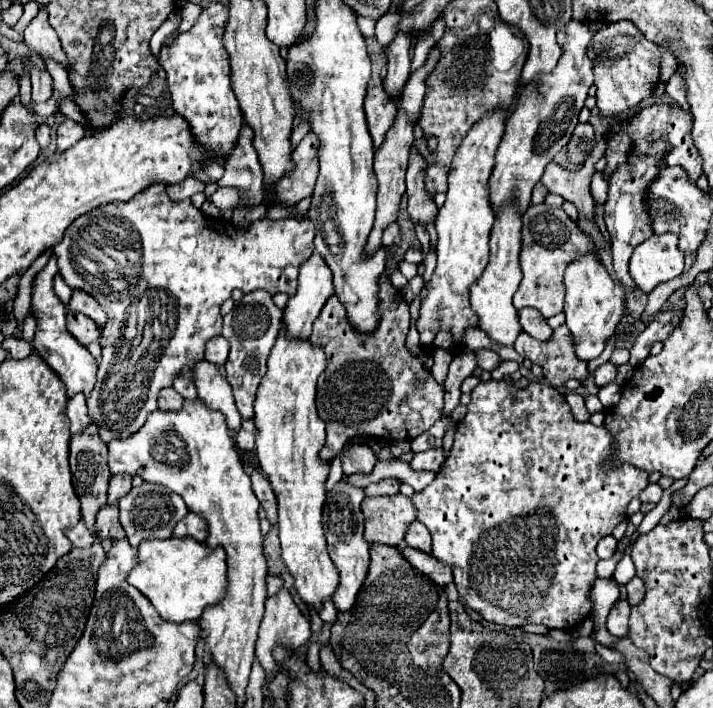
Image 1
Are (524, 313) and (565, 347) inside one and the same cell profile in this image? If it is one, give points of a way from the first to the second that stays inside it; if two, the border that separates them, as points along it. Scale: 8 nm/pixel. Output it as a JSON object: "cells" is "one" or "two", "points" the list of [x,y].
{"cells":"two","points":[[524,331],[527,332],[527,334],[530,334],[533,338],[536,338],[537,340],[545,341],[551,337],[553,329]]}

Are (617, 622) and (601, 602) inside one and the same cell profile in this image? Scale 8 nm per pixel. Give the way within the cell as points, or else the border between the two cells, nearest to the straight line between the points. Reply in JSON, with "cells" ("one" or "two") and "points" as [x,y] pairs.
{"cells":"two","points":[[617,637],[613,636],[609,632],[609,630],[607,630],[606,621],[609,612],[613,607],[613,604],[615,604],[615,602],[619,598]]}

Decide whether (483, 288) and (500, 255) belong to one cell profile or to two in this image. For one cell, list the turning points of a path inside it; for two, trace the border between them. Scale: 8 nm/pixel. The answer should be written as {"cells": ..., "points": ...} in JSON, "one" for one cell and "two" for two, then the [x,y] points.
{"cells":"one","points":[[490,272],[494,267]]}

